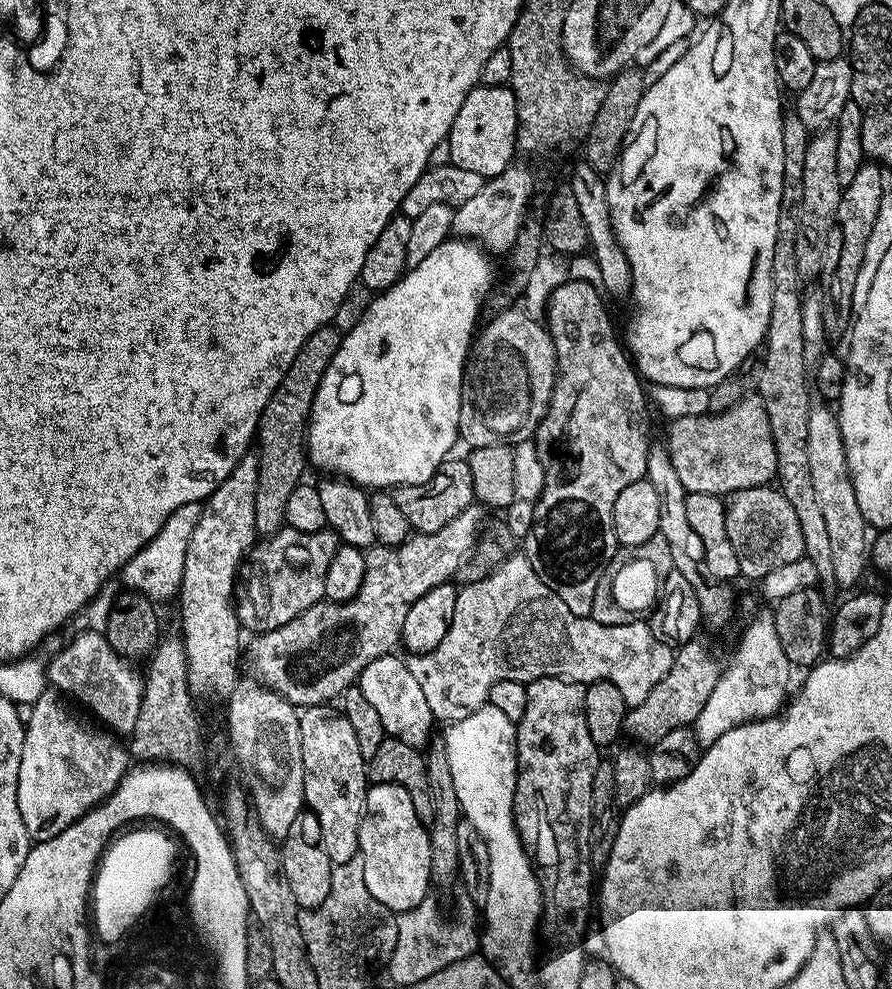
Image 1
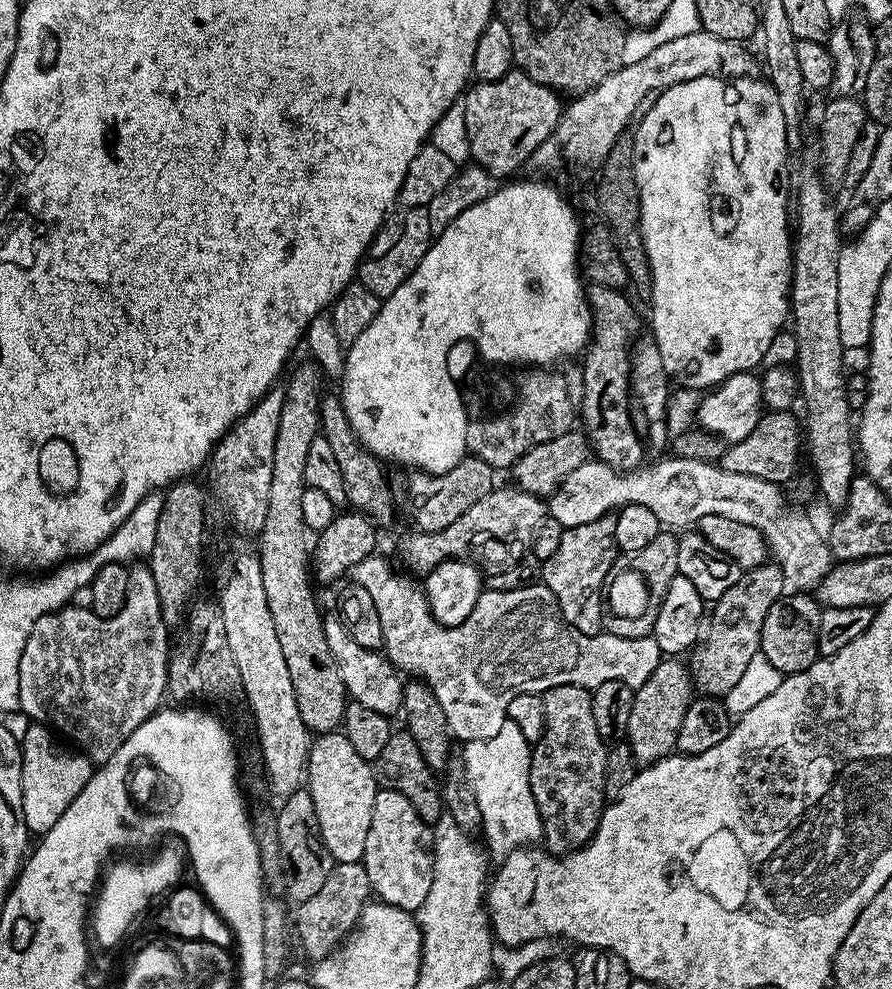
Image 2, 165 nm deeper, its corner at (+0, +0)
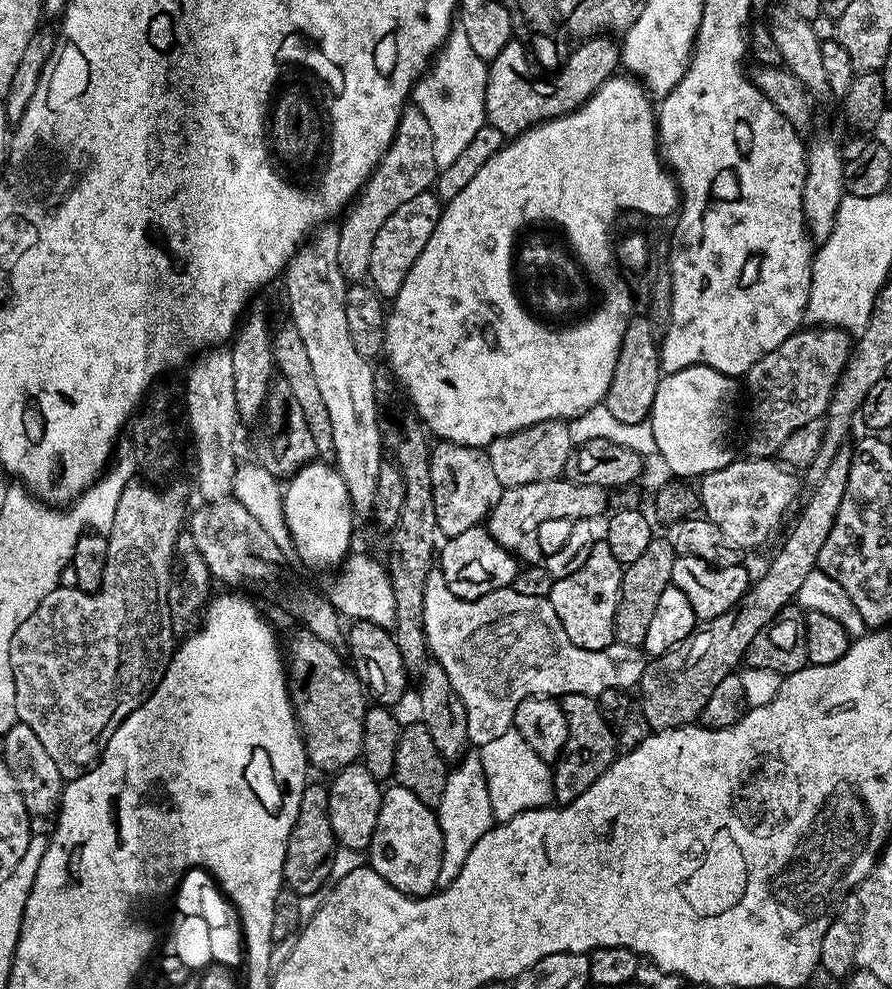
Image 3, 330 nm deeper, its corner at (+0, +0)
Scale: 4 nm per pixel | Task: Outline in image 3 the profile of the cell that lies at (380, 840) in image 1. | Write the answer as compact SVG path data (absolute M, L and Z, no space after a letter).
M399 786L383 789L372 844L366 849L370 866L390 886L408 896L431 896L440 884L442 830L433 809L418 802L410 790Z

